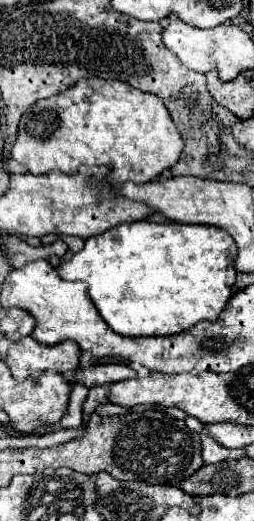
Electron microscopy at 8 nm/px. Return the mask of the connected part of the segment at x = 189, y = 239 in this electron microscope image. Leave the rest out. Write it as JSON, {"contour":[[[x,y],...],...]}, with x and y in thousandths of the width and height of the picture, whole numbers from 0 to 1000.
{"contour":[[[535,424],[512,432],[465,432],[386,455],[339,459],[331,478],[283,489],[276,501],[236,509],[228,528],[260,539],[346,543],[346,562],[378,593],[457,639],[512,647],[685,643],[764,628],[787,616],[858,612],[866,597],[913,566],[913,551],[929,539],[921,489],[921,459],[858,436]]]}

